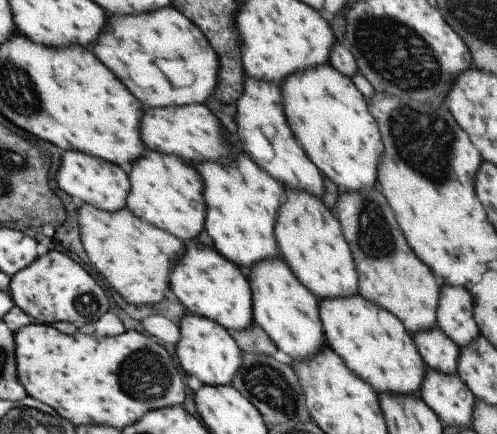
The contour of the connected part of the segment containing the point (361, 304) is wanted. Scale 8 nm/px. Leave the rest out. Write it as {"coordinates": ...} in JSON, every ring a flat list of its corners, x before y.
{"coordinates":[[359,293,346,298,322,299,319,312,327,345,344,360,350,372,370,384,378,395,382,392,404,396,419,394,426,378,427,365,418,353,413,337,394,314,362,298]]}

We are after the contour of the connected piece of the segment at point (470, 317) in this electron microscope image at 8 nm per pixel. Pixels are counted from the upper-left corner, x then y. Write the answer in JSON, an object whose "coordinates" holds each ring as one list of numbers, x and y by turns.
{"coordinates":[[442,284,437,310,437,328,459,348,464,348,480,336,474,320,473,300,466,288]]}

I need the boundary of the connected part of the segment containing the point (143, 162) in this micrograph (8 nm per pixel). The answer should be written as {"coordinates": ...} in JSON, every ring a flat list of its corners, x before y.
{"coordinates":[[146,150,144,156,128,166,130,194,126,207,140,220,164,229,186,242,194,240,204,230,206,222,206,202,204,202,204,182,195,166,178,156,162,154,156,150]]}

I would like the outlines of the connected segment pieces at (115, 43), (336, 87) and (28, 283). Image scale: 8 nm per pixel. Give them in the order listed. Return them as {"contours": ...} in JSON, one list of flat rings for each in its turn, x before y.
{"contours":[[[172,6,156,12,108,18,92,52,144,106,206,104,218,84,218,54,197,26]],[[328,63,302,72,294,72,294,76,290,74,280,88,287,124,294,138,319,172,323,172,342,192,344,190,360,192,362,188,377,188,378,160,384,152,384,146,380,140,378,124,370,113,369,102,353,84,351,78,343,76]],[[49,251,24,270,14,274,10,280,9,291,16,306,35,323,40,324,51,325,65,321,79,329,88,322,98,320,110,308,108,296,96,280,80,264,76,264,62,252]]]}

